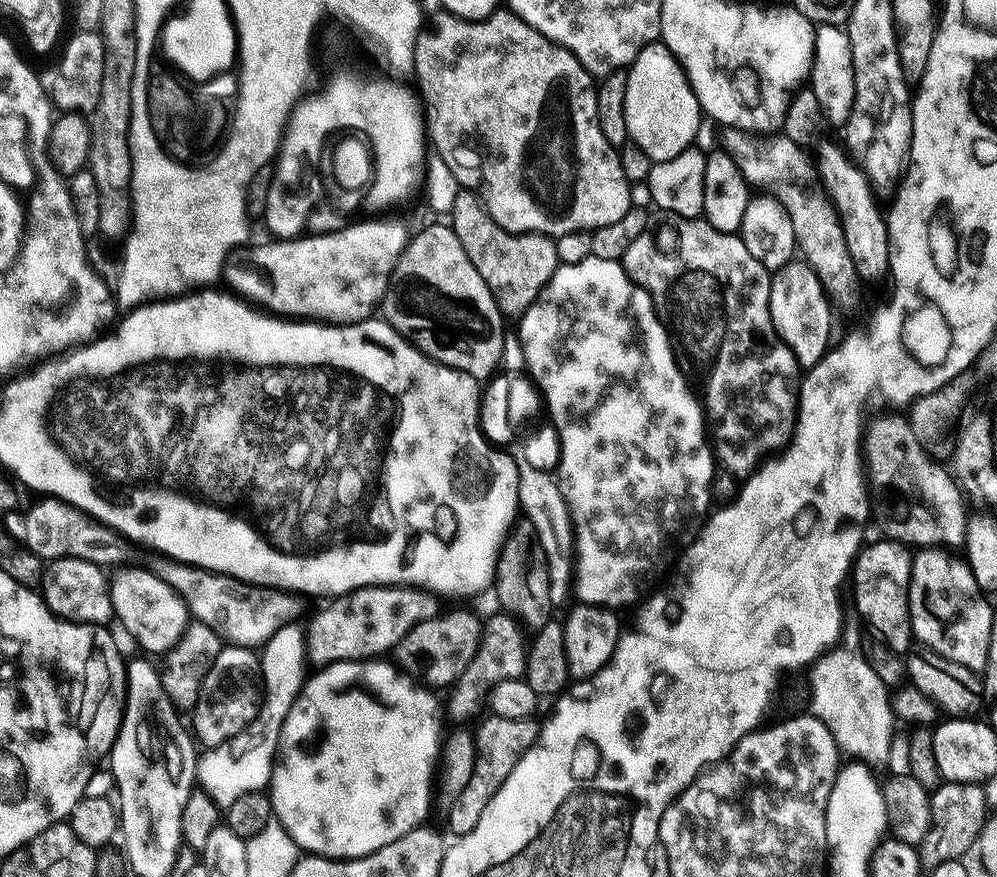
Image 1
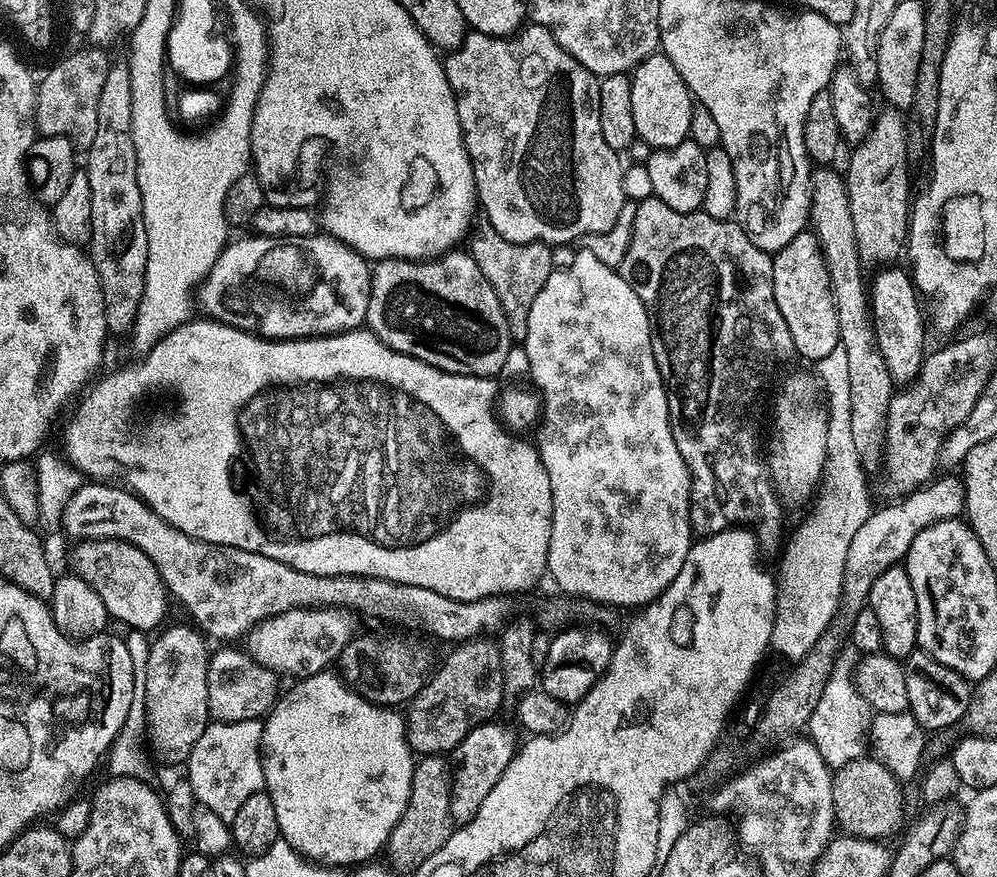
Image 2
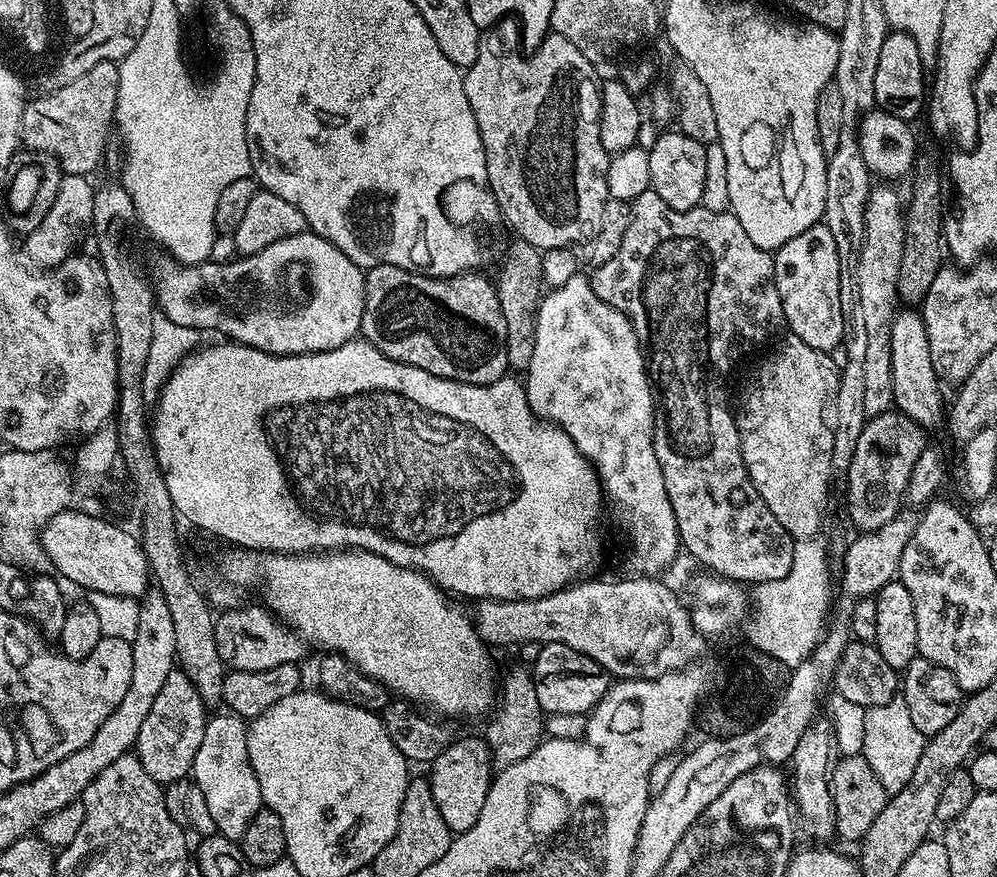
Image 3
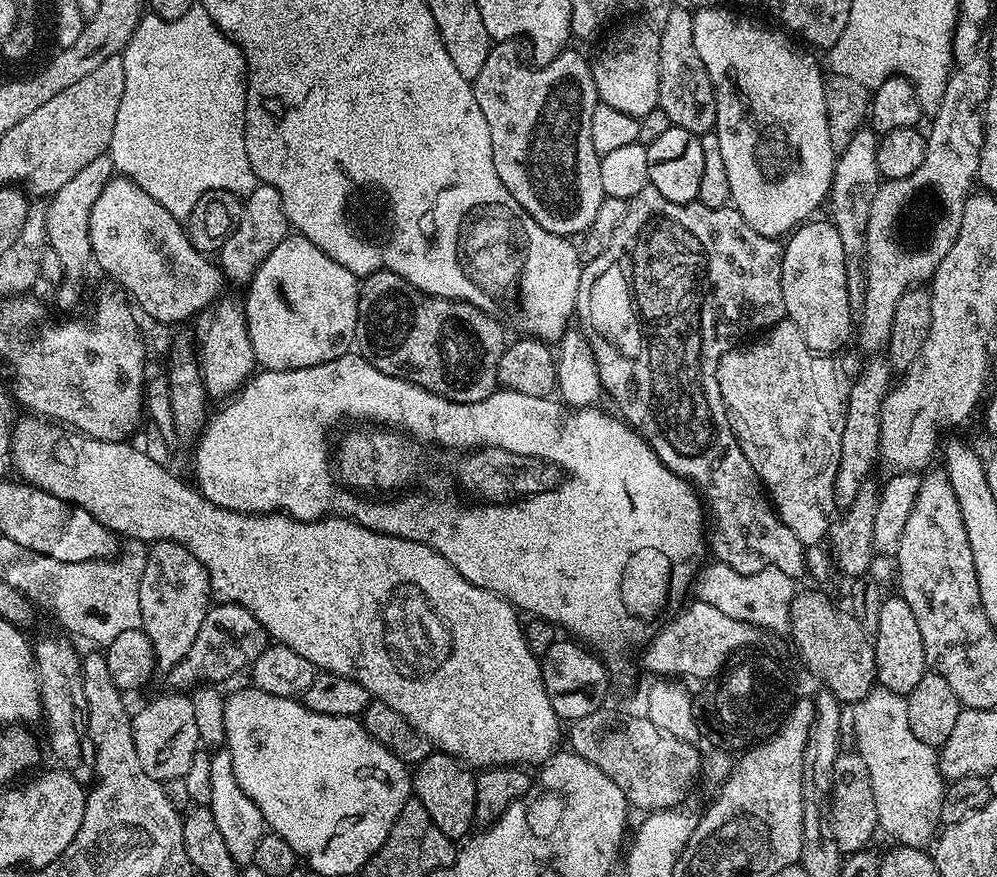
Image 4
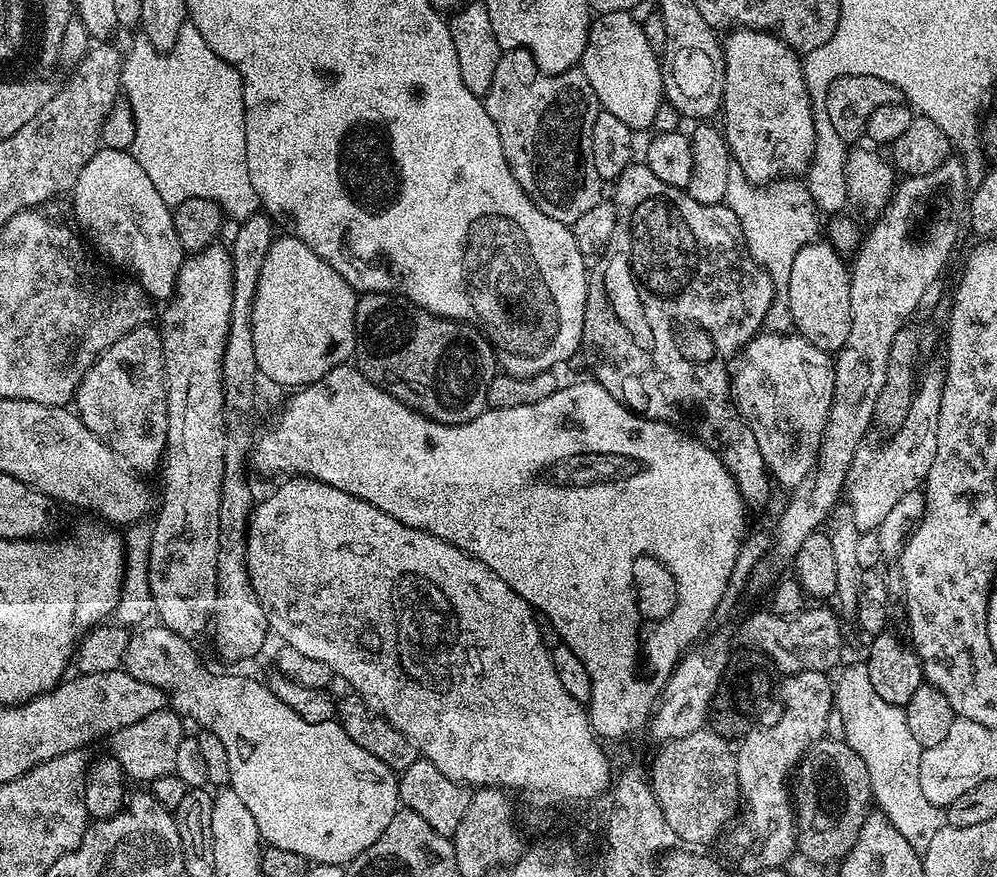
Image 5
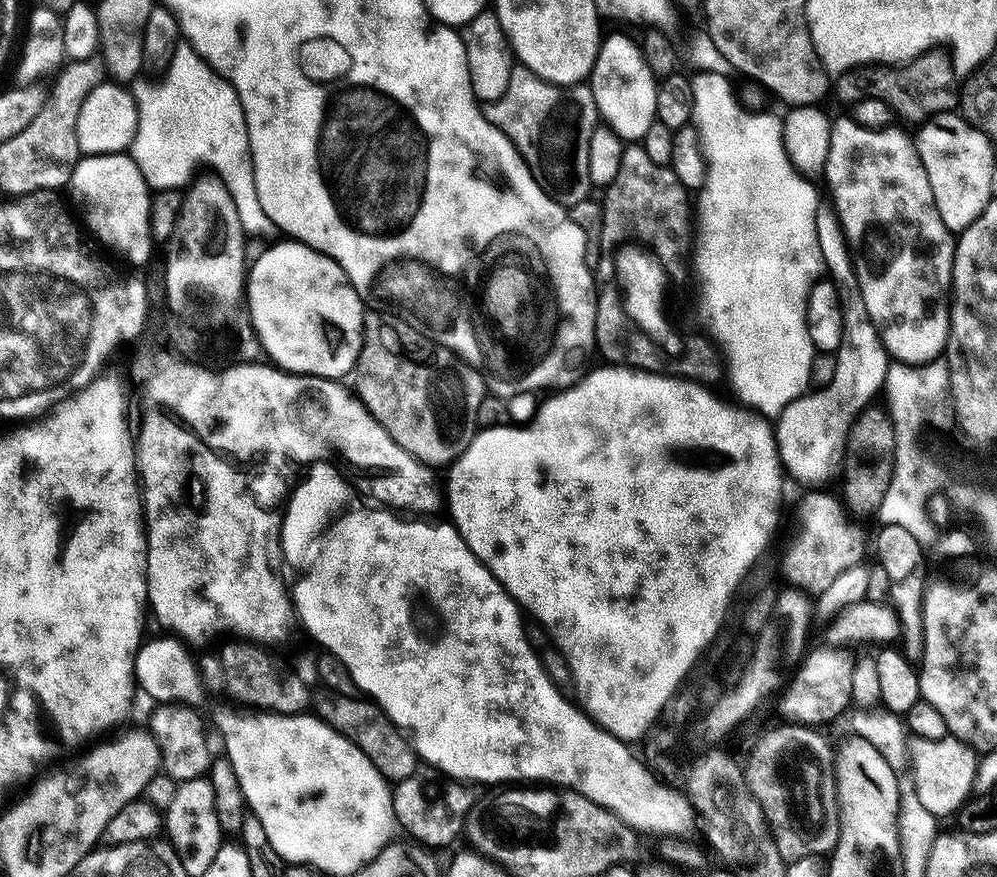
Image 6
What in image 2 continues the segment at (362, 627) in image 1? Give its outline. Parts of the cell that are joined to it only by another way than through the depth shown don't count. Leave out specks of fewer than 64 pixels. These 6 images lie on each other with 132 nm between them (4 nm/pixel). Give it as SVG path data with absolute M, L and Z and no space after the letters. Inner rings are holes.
M295 608L257 624L246 637L246 651L281 677L303 678L331 669L358 634L357 613L346 608Z

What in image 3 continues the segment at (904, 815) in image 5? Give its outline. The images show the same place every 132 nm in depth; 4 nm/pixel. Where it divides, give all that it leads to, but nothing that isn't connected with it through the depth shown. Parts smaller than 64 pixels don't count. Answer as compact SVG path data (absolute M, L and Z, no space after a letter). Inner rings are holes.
M893 698L886 706L865 708L865 734L862 737L862 759L870 762L870 770L878 774L878 782L884 789L895 794L910 782L914 768L918 766L918 758L922 758L926 737L914 726L910 718L910 710L906 710L903 698Z

